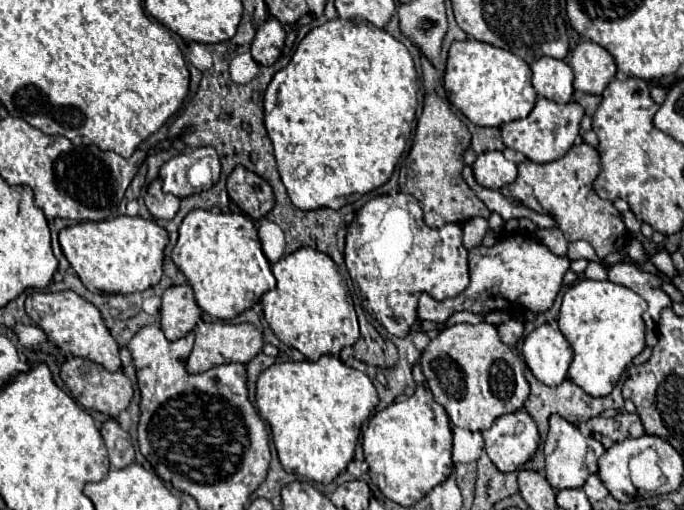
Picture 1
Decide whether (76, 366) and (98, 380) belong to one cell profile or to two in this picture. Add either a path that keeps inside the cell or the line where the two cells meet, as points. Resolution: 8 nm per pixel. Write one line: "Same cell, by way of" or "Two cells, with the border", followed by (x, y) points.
Same cell, by way of (84, 376)

